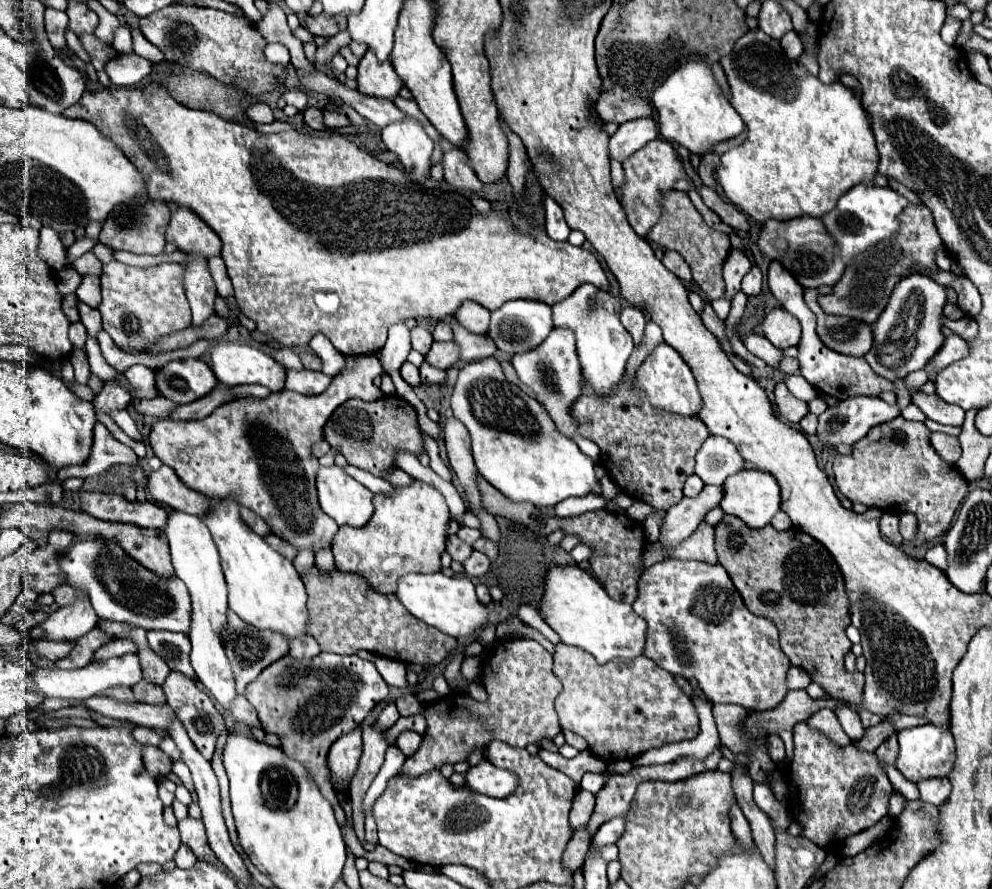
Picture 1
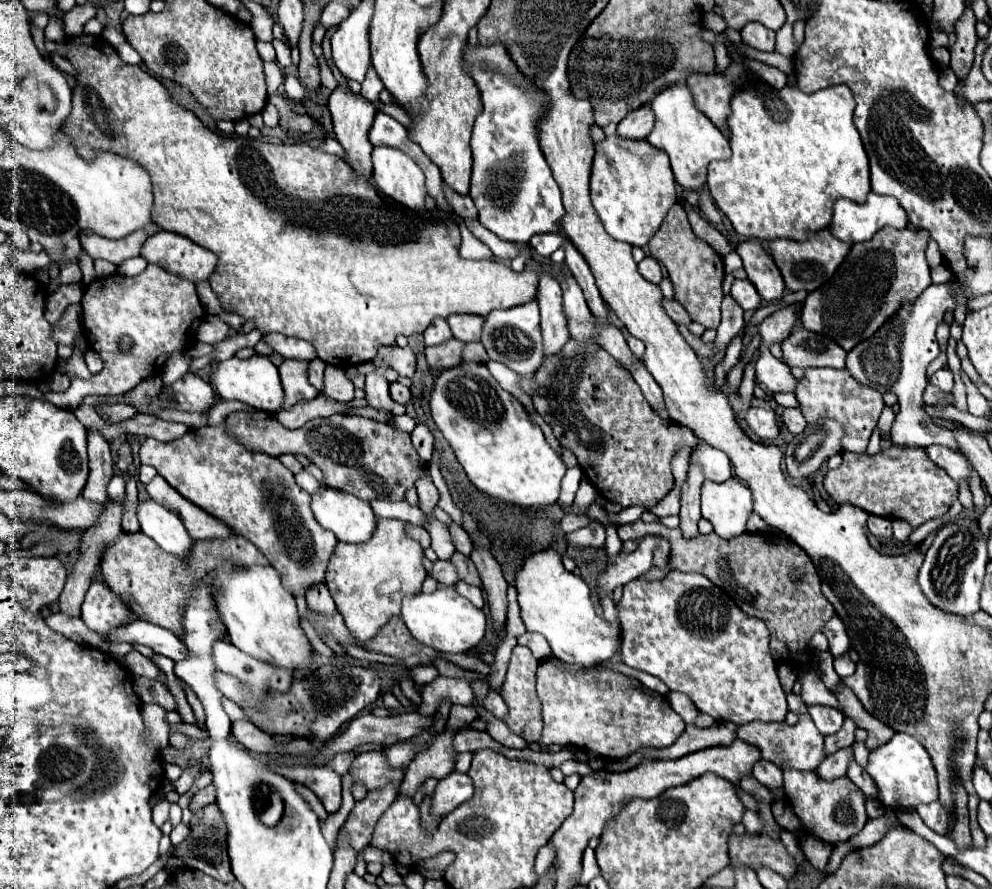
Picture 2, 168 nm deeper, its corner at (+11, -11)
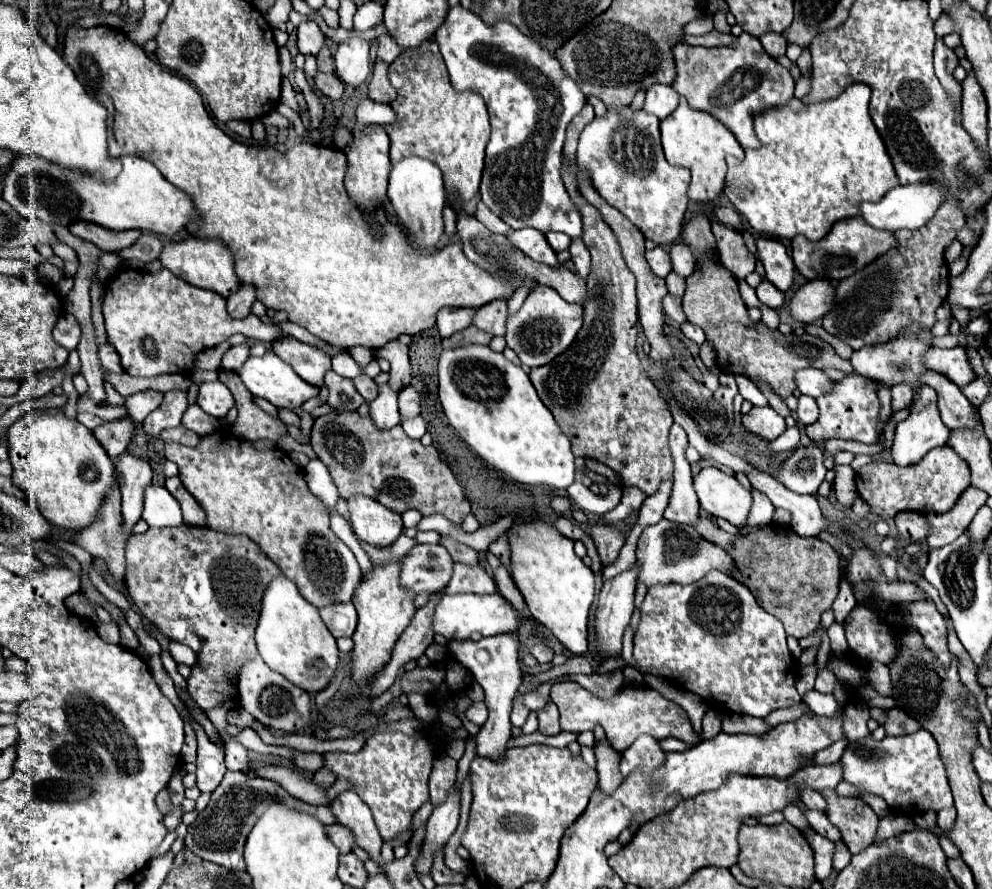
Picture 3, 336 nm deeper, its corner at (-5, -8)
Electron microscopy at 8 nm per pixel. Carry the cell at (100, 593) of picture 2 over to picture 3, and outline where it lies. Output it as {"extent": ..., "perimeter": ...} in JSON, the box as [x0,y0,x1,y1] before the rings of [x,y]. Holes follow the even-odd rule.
{"extent":[96,623,120,643],"perimeter":[[[98,623],[96,631],[106,643],[120,643],[120,631],[116,623]]]}

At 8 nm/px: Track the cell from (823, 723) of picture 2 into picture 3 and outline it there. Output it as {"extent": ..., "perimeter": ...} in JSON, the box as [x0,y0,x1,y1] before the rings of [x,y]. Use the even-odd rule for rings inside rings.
{"extent":[802,691,838,717],"perimeter":[[[808,691],[804,693],[802,701],[806,703],[806,707],[816,713],[816,715],[822,715],[822,717],[832,717],[836,715],[836,709],[838,709],[838,701],[834,699],[834,695],[824,695],[824,693],[818,693],[818,691]]]}

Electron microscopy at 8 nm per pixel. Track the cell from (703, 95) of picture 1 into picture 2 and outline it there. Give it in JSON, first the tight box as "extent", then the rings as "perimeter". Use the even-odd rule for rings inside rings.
{"extent":[648,84,730,188],"perimeter":[[[672,84],[664,88],[650,104],[654,112],[654,130],[648,134],[648,142],[664,150],[670,156],[670,164],[676,176],[676,182],[682,188],[702,188],[706,182],[708,164],[712,160],[726,160],[730,158],[730,144],[724,134],[712,124],[708,116],[704,116],[698,106],[694,104],[694,96],[686,84]]]}

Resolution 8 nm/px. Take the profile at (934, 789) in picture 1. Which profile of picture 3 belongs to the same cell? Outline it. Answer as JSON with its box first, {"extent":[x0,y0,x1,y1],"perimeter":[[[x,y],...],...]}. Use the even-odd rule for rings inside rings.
{"extent":[938,807,956,831],"perimeter":[[[954,807],[938,811],[938,827],[942,831],[950,831],[954,827],[954,821],[956,821],[956,809]]]}

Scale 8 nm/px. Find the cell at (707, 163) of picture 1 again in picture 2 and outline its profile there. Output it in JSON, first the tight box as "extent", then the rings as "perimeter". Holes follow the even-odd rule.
{"extent":[698,192,722,224],"perimeter":[[[700,192],[700,202],[698,202],[698,208],[700,208],[700,212],[712,222],[712,224],[720,224],[722,222],[722,216],[720,216],[720,212],[718,212],[718,208],[714,206],[714,200],[710,198],[710,194],[708,192]]]}

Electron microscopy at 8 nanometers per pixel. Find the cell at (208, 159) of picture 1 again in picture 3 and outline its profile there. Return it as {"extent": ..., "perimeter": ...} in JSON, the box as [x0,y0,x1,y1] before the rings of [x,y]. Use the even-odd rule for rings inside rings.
{"extent":[62,23,514,349],"perimeter":[[[72,23],[66,29],[64,35],[64,53],[62,53],[64,63],[68,63],[76,75],[76,79],[86,87],[86,91],[100,99],[104,103],[104,99],[112,99],[114,105],[114,121],[112,121],[112,129],[110,129],[110,137],[108,137],[108,151],[112,157],[122,157],[122,155],[138,155],[144,157],[146,161],[154,163],[160,173],[176,187],[180,187],[182,191],[186,191],[190,195],[190,199],[194,201],[198,219],[192,221],[186,229],[192,237],[198,239],[220,239],[226,243],[226,247],[230,249],[232,257],[234,257],[234,271],[238,275],[238,279],[242,283],[252,283],[256,287],[256,299],[262,301],[268,309],[276,309],[276,311],[286,311],[292,323],[308,329],[310,333],[314,333],[316,337],[324,339],[326,343],[332,343],[340,349],[348,349],[354,345],[362,345],[368,349],[380,349],[384,347],[388,341],[396,339],[402,333],[408,335],[416,335],[428,327],[432,327],[436,323],[436,313],[442,307],[482,307],[484,303],[490,303],[494,299],[510,299],[514,293],[514,287],[500,279],[490,275],[488,271],[476,267],[472,261],[466,259],[460,241],[452,241],[450,245],[446,245],[444,249],[438,249],[438,253],[420,253],[416,251],[408,241],[404,231],[400,231],[400,227],[394,223],[394,219],[380,209],[378,211],[378,223],[382,225],[382,235],[374,235],[372,227],[368,225],[368,221],[362,217],[360,209],[350,201],[346,189],[344,189],[344,173],[346,173],[346,155],[340,149],[332,149],[332,147],[324,147],[324,145],[310,145],[310,143],[300,143],[296,147],[292,147],[286,153],[278,153],[274,147],[250,147],[238,141],[232,141],[222,129],[218,129],[214,125],[214,121],[210,119],[206,107],[202,105],[202,97],[200,93],[186,81],[180,79],[176,73],[162,69],[156,61],[152,61],[144,49],[140,45],[136,45],[134,41],[128,39],[128,35],[120,29],[112,29],[112,27],[80,27],[78,23]]]}

